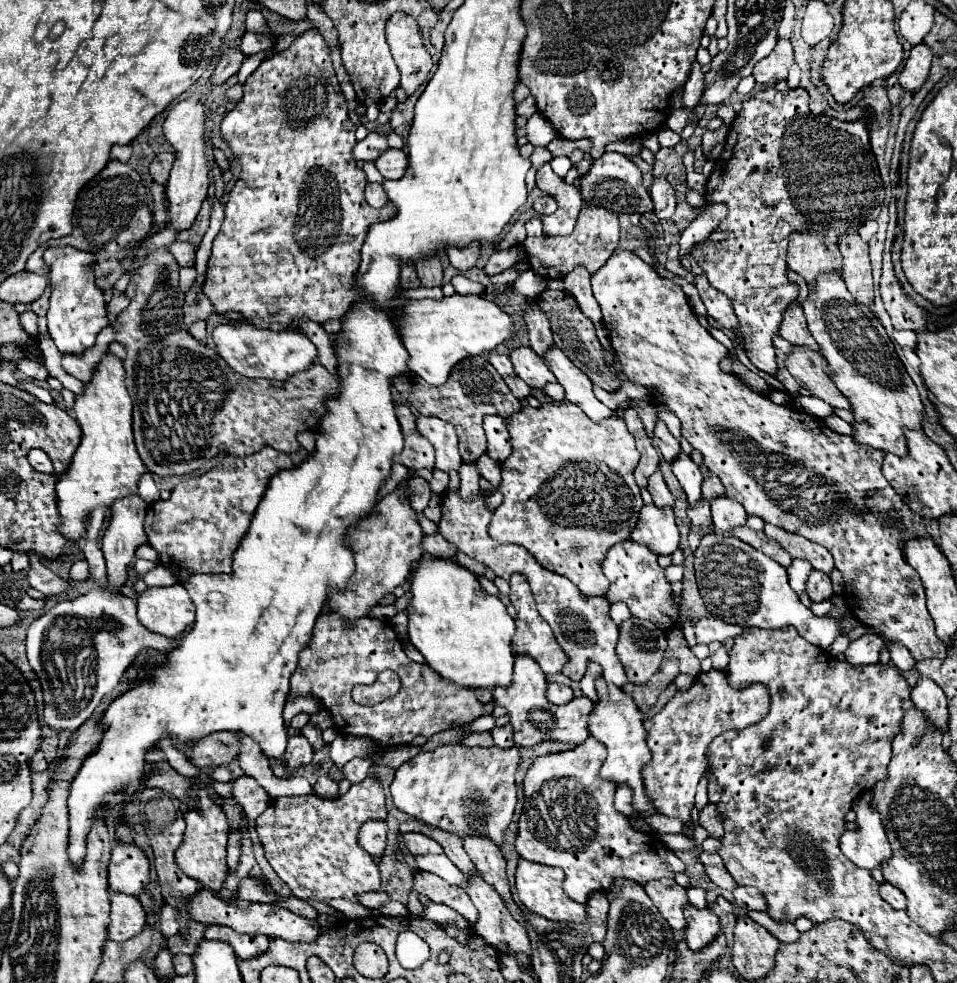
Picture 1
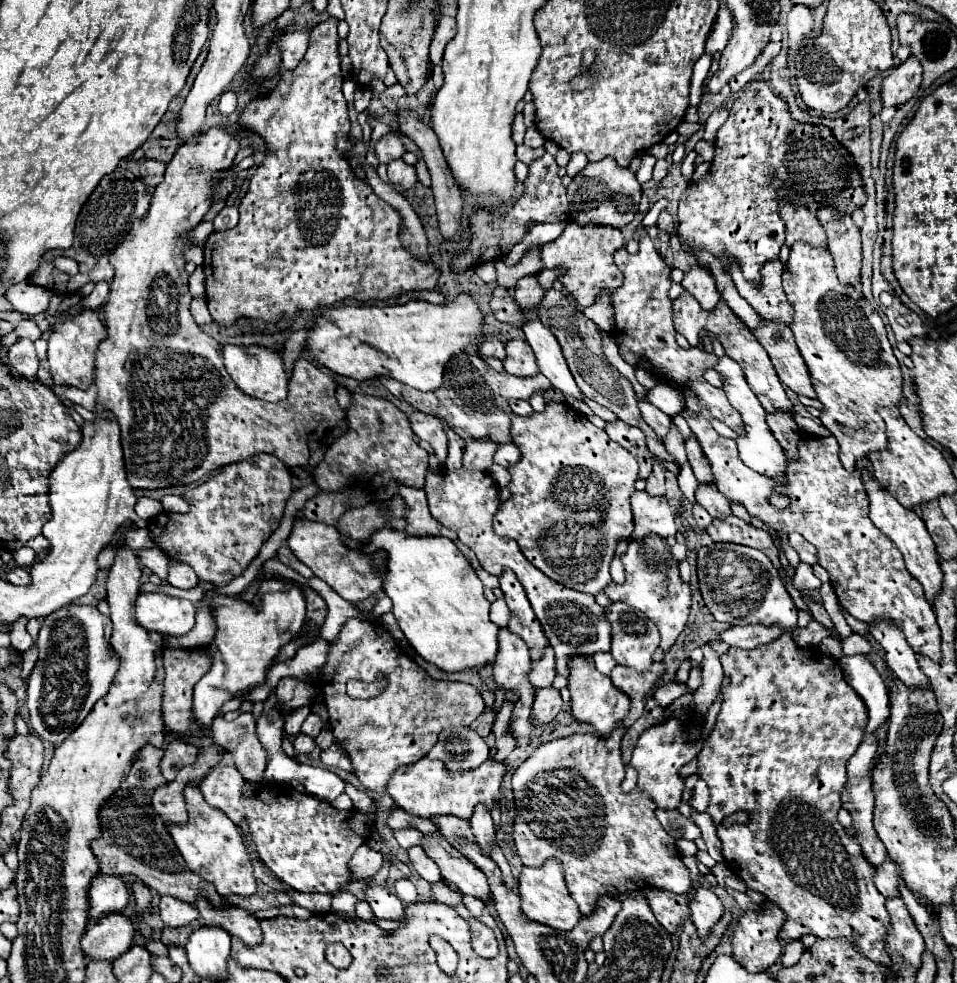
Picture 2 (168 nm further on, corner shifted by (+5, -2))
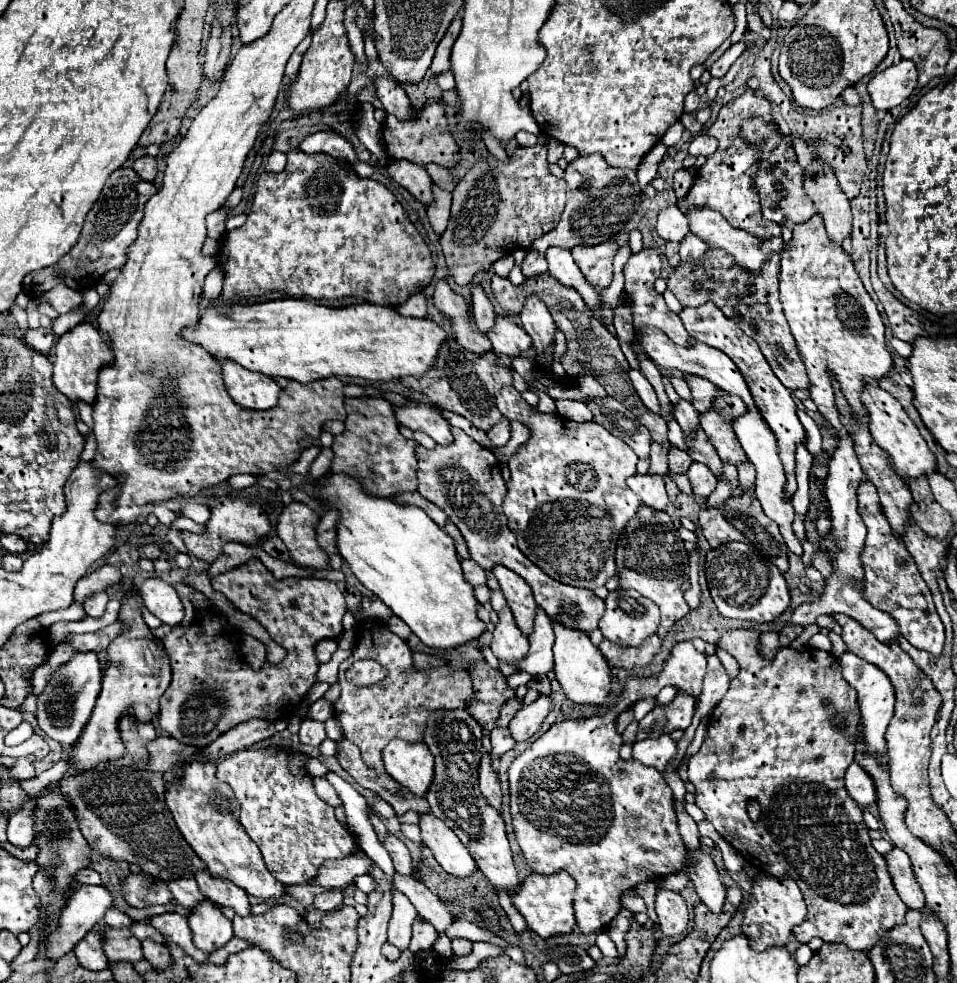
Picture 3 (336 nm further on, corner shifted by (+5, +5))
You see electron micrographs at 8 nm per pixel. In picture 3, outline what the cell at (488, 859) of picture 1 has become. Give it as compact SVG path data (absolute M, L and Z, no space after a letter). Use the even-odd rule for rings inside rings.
M483 754L481 758L481 766L479 766L479 788L483 792L483 796L487 798L487 802L493 808L501 808L501 788L499 788L499 778L497 772L491 766L491 756Z

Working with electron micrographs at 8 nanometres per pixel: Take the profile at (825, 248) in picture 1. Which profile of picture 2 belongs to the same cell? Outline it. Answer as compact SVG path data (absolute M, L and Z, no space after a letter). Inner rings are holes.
M781 199L779 213L787 227L787 239L785 239L787 247L791 247L795 241L805 241L811 247L827 249L827 235L825 235L821 223L817 221L817 217L813 217L807 207L793 205L793 203Z

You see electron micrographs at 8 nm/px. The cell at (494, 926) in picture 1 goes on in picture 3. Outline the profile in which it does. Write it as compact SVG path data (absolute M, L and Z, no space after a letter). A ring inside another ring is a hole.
M427 812L421 816L419 828L423 844L433 852L445 872L453 876L471 876L477 872L477 864L469 850L461 844L461 840L457 840L455 832L443 820L437 820L437 816Z

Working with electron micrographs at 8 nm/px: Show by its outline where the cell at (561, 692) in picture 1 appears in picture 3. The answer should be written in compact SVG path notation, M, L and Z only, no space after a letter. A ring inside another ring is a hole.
M539 696L537 702L523 706L523 710L519 710L517 716L509 724L511 736L517 742L525 742L527 738L531 738L539 730L545 716L549 714L549 708L551 708L551 698L547 696Z

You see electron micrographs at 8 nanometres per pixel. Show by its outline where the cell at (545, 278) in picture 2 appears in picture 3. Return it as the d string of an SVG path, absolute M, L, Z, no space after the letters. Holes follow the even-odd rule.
M553 246L553 248L549 248L549 250L545 252L545 258L547 258L547 262L549 262L549 274L551 274L555 280L559 280L561 284L575 288L575 290L581 294L581 298L585 300L585 304L587 304L587 306L593 310L593 314L599 318L599 314L601 314L601 304L599 304L599 300L597 300L597 292L595 292L595 288L593 288L591 284L587 284L587 280L583 278L583 274L581 274L579 266L575 264L571 252L565 250L565 248Z

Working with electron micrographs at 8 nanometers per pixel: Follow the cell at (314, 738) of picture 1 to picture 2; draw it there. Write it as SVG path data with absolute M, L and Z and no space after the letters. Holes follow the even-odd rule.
M311 713L311 715L305 719L305 723L303 723L303 727L301 727L301 733L305 733L305 735L309 735L309 737L315 739L321 729L323 729L323 721L321 721L315 713Z

